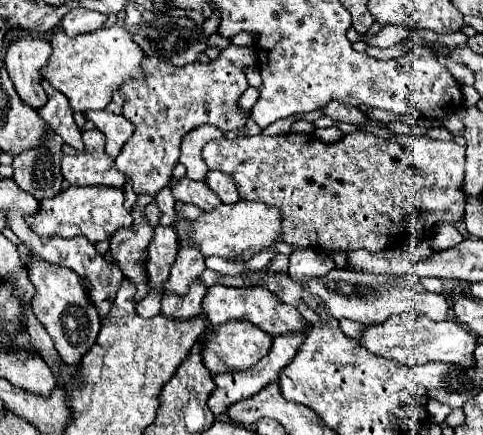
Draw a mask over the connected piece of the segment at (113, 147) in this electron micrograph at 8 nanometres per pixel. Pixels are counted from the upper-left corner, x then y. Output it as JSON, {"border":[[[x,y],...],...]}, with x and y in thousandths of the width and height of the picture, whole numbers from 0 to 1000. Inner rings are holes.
{"border":[[[188,255],[188,260],[176,260],[176,269],[188,274],[217,306],[222,315],[217,347],[234,366],[246,356],[259,324],[267,324],[280,301],[280,287],[271,278],[263,278],[255,264],[238,264],[226,255]]]}

